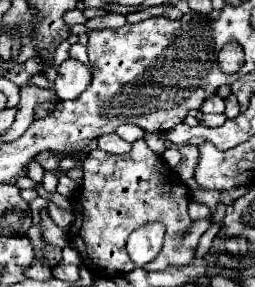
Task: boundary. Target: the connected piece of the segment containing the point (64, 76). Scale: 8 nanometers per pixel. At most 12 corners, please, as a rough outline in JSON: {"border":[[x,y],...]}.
{"border":[[69,58],[57,68],[55,92],[75,100],[89,84],[91,72]]}

